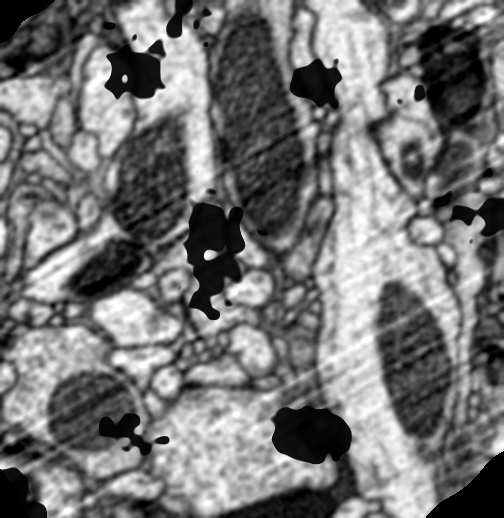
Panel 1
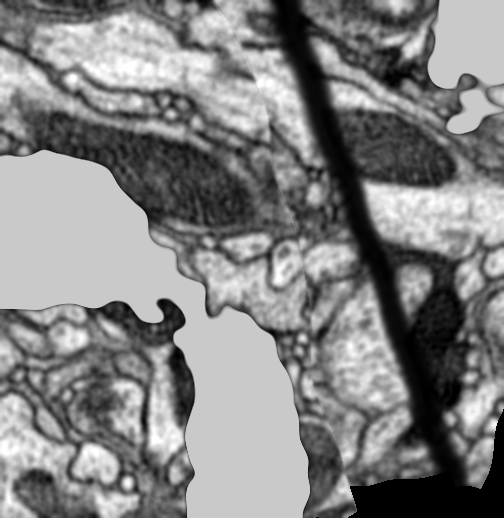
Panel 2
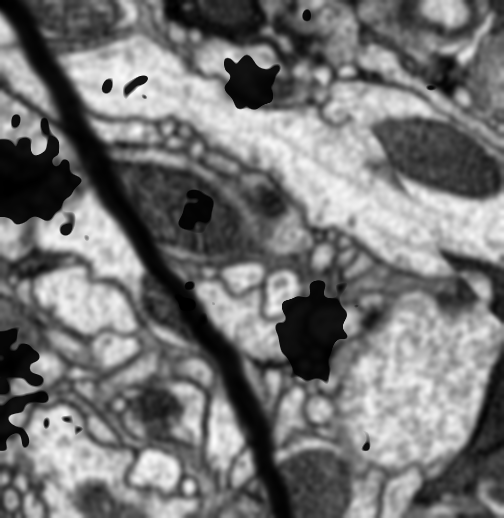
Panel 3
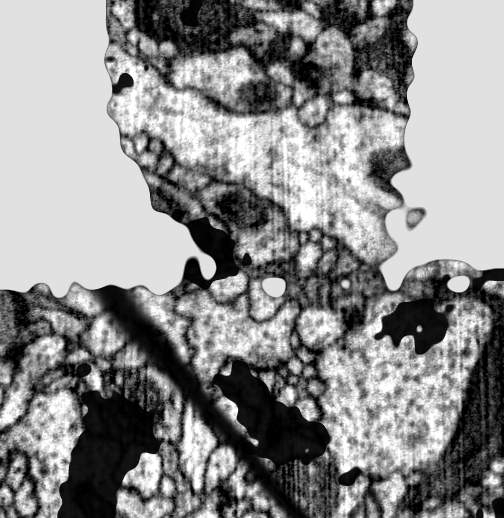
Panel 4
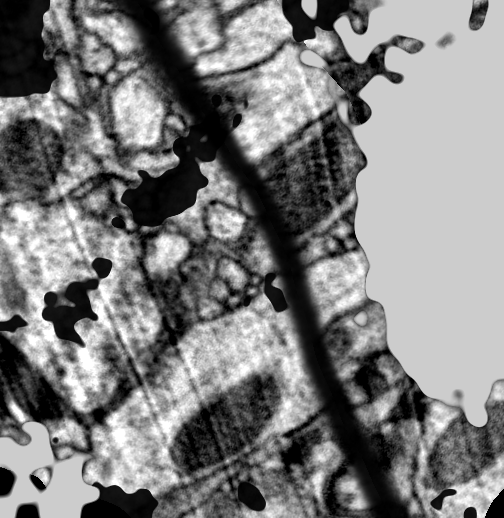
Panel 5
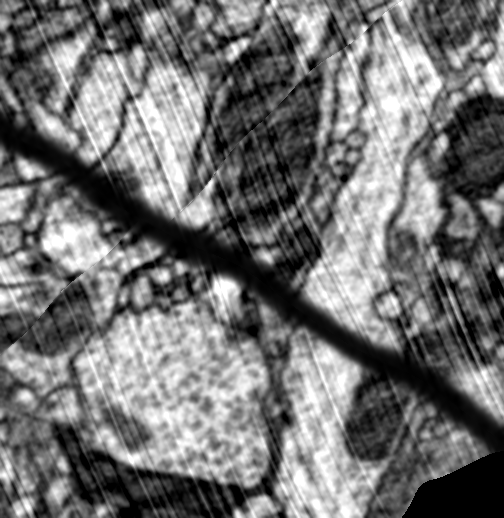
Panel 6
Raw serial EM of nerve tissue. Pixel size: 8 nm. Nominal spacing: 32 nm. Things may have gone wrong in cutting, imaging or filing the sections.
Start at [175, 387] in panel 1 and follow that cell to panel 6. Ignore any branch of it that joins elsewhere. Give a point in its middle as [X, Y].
[142, 294]

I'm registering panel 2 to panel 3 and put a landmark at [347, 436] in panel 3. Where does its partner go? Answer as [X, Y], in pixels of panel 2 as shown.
[324, 381]

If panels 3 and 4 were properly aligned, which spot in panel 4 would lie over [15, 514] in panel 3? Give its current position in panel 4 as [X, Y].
[9, 512]

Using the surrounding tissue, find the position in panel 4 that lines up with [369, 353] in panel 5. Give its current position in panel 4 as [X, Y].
[257, 64]

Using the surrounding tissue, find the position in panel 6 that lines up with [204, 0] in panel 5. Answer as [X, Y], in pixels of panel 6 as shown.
[39, 112]

